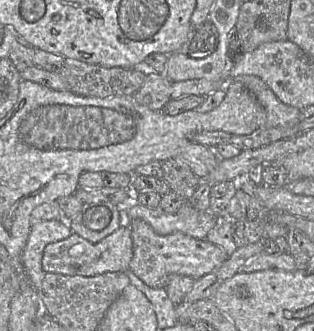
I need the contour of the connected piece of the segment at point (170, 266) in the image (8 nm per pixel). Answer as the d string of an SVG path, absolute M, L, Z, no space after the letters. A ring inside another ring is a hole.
M139 219L128 220L125 223L130 228L133 242L133 256L129 263L129 271L149 287L165 288L170 274L184 275L197 280L219 268L228 258L221 247L206 239L197 239L182 232L159 235L149 224Z

